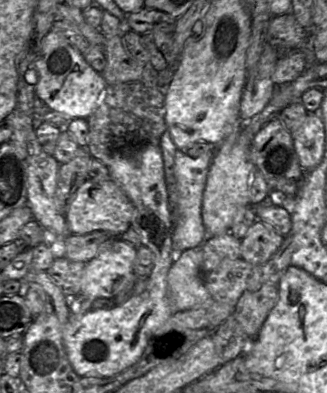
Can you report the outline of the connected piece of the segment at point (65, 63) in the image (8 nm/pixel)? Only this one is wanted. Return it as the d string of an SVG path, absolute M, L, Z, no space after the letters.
M52 30L41 41L40 51L26 72L26 79L34 86L35 96L41 99L51 111L64 114L71 119L88 119L104 95L107 83L102 74L96 72L83 55Z

